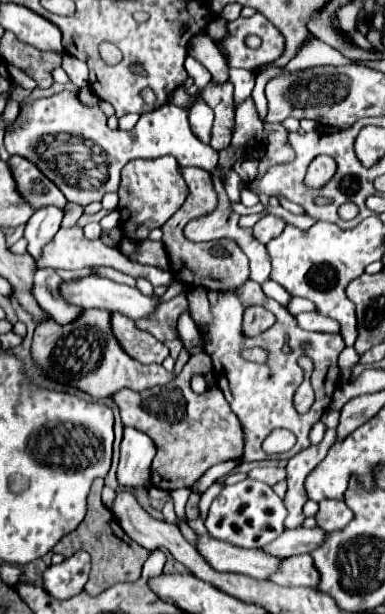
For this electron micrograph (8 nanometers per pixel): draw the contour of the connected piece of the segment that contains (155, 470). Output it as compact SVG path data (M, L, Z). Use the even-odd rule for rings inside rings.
M205 352L195 354L185 364L183 372L165 386L151 390L119 390L111 398L119 406L123 426L143 430L157 446L157 454L151 464L151 484L159 490L191 488L191 484L203 476L207 468L223 460L239 460L243 454L243 432L237 416L229 408L221 390L207 390L195 394L189 388L191 370L213 370L211 358Z

